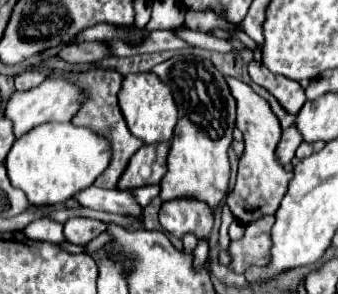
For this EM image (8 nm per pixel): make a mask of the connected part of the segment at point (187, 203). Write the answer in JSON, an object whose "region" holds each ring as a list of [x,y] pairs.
{"region":[[[175,198],[161,204],[159,222],[177,238],[185,232],[193,232],[197,238],[207,238],[213,226],[213,212],[205,202],[195,198]]]}

